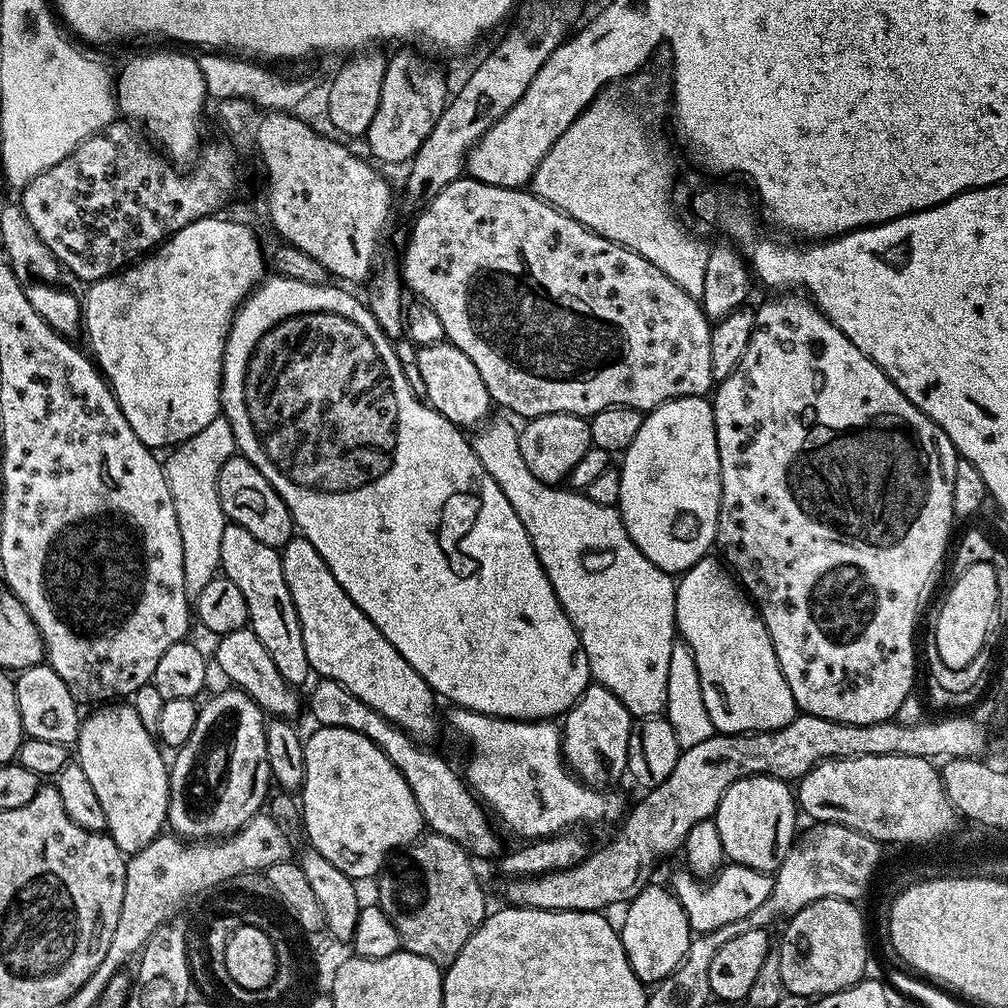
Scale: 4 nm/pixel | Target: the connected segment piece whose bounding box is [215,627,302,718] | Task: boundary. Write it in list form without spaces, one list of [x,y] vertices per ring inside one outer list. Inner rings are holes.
[[[251,627],[242,630],[234,630],[230,634],[219,637],[216,643],[216,664],[220,667],[220,672],[229,681],[229,685],[235,686],[248,695],[255,702],[260,711],[272,718],[292,718],[299,708],[302,708],[302,696],[299,696],[297,689],[293,685],[286,682],[286,678],[282,678],[282,674],[278,674],[278,666],[274,666],[274,658],[270,658],[270,654],[266,654],[266,646],[262,646],[262,642],[258,642],[258,634],[254,634]]]

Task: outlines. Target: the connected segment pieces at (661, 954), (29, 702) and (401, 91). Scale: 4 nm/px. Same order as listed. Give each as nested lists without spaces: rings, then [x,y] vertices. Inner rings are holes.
[[[649,883],[632,900],[627,901],[624,925],[619,925],[620,941],[634,974],[646,986],[654,986],[680,965],[694,935],[688,925],[686,910],[667,887]]]
[[[46,662],[35,664],[23,669],[15,677],[14,683],[18,698],[18,714],[22,714],[25,737],[38,738],[41,742],[75,745],[80,733],[82,708],[72,697],[70,690],[66,690],[66,682],[58,678],[56,671]]]
[[[410,50],[392,56],[387,61],[376,115],[364,135],[371,152],[388,164],[411,161],[438,122],[449,98],[446,80],[434,65],[417,60]]]

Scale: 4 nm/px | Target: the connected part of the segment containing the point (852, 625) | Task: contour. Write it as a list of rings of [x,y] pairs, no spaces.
[[[776,294],[773,296],[776,296],[773,300],[768,300],[764,305],[759,305],[756,308],[757,326],[754,334],[750,334],[750,346],[746,346],[746,354],[742,354],[742,362],[738,362],[738,366],[734,370],[734,374],[730,374],[730,378],[721,380],[715,385],[714,395],[711,397],[712,409],[714,410],[714,426],[718,438],[720,477],[722,478],[720,517],[716,527],[718,552],[720,548],[721,554],[719,553],[719,555],[722,557],[723,563],[731,569],[735,579],[739,581],[745,593],[760,611],[760,617],[764,619],[764,625],[770,634],[770,642],[774,646],[774,654],[778,658],[778,666],[786,678],[786,686],[790,686],[790,694],[794,694],[794,702],[801,713],[826,718],[834,722],[846,722],[847,724],[873,724],[874,722],[891,720],[895,717],[898,706],[902,706],[902,701],[907,696],[913,695],[914,692],[912,683],[916,680],[916,660],[918,664],[918,627],[916,628],[916,619],[920,616],[920,599],[923,598],[924,591],[927,590],[928,583],[931,582],[932,575],[936,572],[936,567],[943,562],[944,551],[948,548],[948,539],[952,536],[952,523],[954,523],[952,514],[954,466],[958,459],[958,453],[955,446],[950,442],[950,438],[946,438],[944,431],[929,416],[922,414],[922,410],[918,410],[918,406],[914,406],[914,402],[910,402],[906,398],[906,394],[902,394],[902,390],[898,390],[898,386],[894,386],[894,382],[890,382],[888,375],[873,360],[866,358],[866,354],[862,354],[862,350],[858,350],[858,346],[854,346],[854,342],[850,342],[850,338],[846,338],[846,334],[842,334],[842,330],[838,330],[838,326],[834,326],[834,322],[826,319],[824,313],[816,307],[811,299],[800,294]]]

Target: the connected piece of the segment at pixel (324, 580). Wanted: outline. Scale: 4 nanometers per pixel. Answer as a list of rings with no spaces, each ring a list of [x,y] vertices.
[[[293,535],[292,541],[280,552],[282,574],[298,610],[302,626],[302,646],[306,646],[309,669],[317,677],[338,682],[354,698],[366,702],[382,718],[408,733],[413,740],[432,742],[436,736],[436,703],[438,697],[432,687],[398,654],[398,650],[366,618],[366,614],[338,586],[338,578],[326,566],[322,554],[310,546],[303,536]]]

